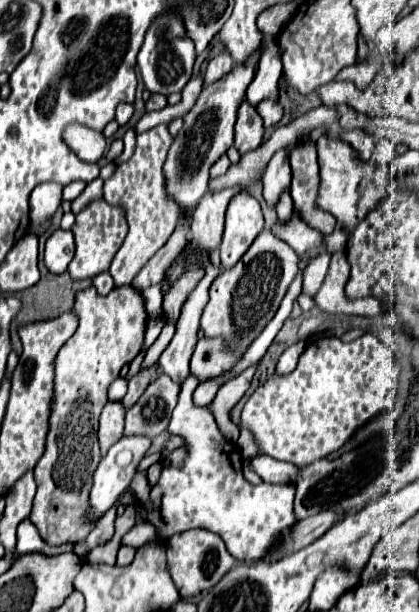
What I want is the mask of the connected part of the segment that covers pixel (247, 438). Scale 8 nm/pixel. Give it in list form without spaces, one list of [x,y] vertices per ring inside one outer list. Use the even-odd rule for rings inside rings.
[[[241,427],[241,437],[239,437],[237,445],[239,445],[239,449],[241,449],[241,455],[247,457],[247,459],[257,457],[257,455],[263,453],[263,451],[257,447],[257,441],[253,439],[253,433],[251,433],[249,429],[245,429],[245,427]]]

